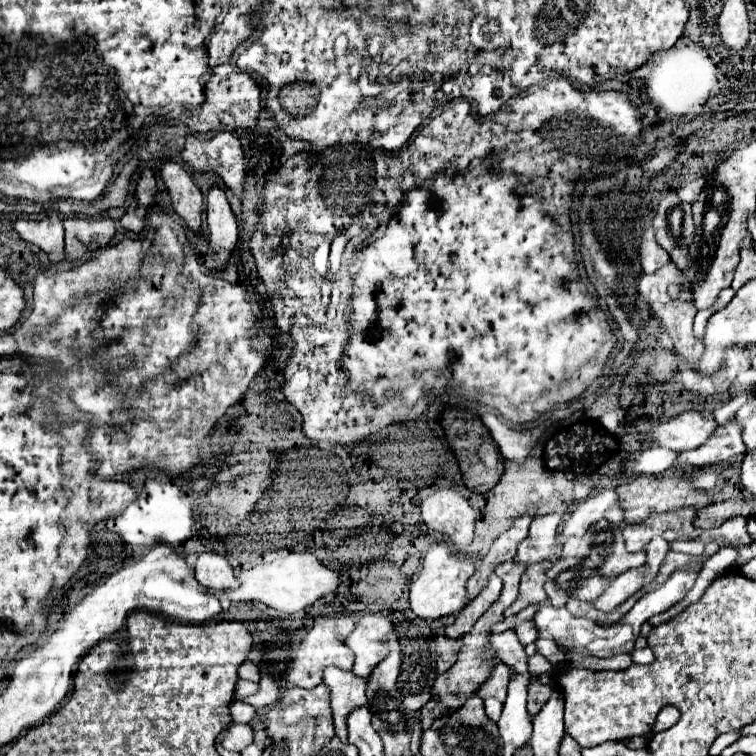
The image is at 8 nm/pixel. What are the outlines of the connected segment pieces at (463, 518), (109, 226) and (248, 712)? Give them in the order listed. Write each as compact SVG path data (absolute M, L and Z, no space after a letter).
M437 488L421 502L421 518L429 530L441 532L463 550L473 540L475 510L453 488Z
M67 218L65 228L65 260L73 262L83 258L87 252L99 250L115 236L115 222L109 218L101 220L79 220Z
M235 700L231 704L231 716L233 716L233 722L251 722L257 716L257 708Z

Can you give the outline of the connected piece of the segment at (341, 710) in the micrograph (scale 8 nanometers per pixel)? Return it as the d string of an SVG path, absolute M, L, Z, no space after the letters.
M325 668L323 682L331 690L331 708L335 720L335 734L341 742L347 742L347 716L361 706L369 706L365 696L367 678L359 678L353 672L341 668Z

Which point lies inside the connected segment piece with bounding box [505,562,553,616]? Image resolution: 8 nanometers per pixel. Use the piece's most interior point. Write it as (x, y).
(531, 591)

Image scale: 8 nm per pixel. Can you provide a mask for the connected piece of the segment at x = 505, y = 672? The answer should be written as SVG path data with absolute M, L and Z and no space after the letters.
M499 664L495 670L493 670L493 676L479 688L477 696L479 698L497 698L497 700L505 700L507 696L507 684L509 684L509 668L505 664Z

